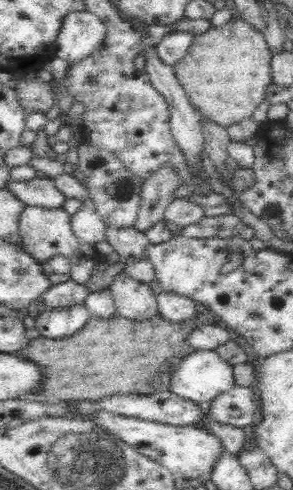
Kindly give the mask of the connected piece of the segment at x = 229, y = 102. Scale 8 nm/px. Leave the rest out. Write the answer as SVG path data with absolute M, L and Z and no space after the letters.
M239 19L229 21L219 27L211 27L206 32L194 35L188 53L173 64L175 77L184 88L187 98L200 120L207 119L220 127L229 127L252 116L253 111L263 100L265 88L271 84L271 68L269 62L274 55L267 48L264 33L253 29L249 23Z

